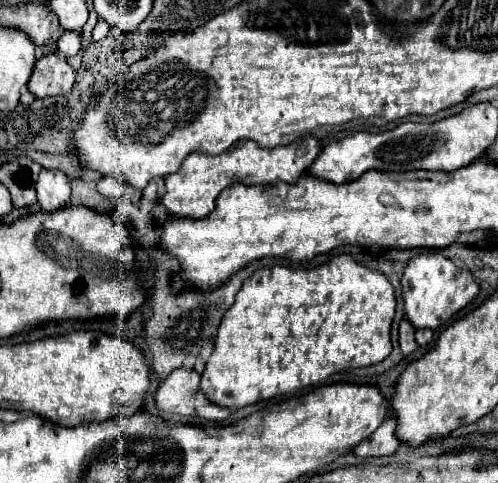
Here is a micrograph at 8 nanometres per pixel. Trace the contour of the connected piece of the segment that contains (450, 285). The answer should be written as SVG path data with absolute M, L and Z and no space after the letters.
M420 254L412 258L402 276L402 298L408 320L414 328L436 330L464 306L468 306L480 292L478 282L470 270L460 270L450 258L442 254Z

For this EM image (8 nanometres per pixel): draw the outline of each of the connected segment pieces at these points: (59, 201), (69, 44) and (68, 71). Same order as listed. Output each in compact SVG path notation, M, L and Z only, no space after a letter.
M42 170L36 182L36 194L38 204L42 206L44 212L60 210L68 204L70 198L68 178L60 170Z
M64 30L58 38L58 52L64 54L64 56L76 56L78 50L80 50L80 42L82 42L82 36L80 32L68 32Z
M54 52L50 56L42 56L36 62L32 78L28 82L28 90L36 98L60 96L72 88L74 78L76 78L76 72L68 64L68 60L58 52Z

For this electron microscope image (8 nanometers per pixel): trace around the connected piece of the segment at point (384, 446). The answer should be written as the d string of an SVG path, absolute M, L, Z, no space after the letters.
M386 418L380 426L380 430L376 430L376 434L372 434L372 438L366 438L364 442L360 442L360 446L356 446L356 450L352 450L352 454L366 458L366 456L390 456L400 448L400 440L394 436L396 430L396 420L394 418Z

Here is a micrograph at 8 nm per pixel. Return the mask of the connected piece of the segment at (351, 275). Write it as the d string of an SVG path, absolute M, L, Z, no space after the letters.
M348 254L334 256L330 262L312 270L292 270L286 266L262 268L244 282L236 294L236 302L218 326L216 348L202 374L202 390L208 400L218 406L238 410L258 400L314 386L330 374L348 368L378 364L392 352L390 326L394 312L396 296L390 280L382 272L362 266Z

